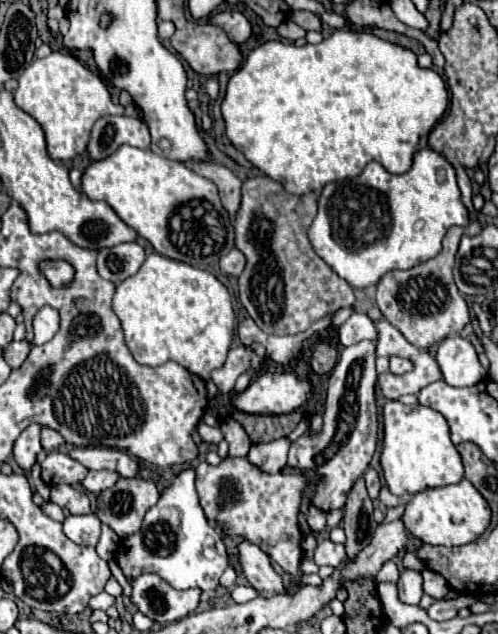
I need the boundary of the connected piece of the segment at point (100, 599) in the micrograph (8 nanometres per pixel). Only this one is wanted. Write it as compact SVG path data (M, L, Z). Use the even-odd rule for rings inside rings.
M100 592L100 594L92 596L90 602L88 602L88 606L94 608L94 610L108 610L112 604L114 604L114 596L110 596L106 592Z

